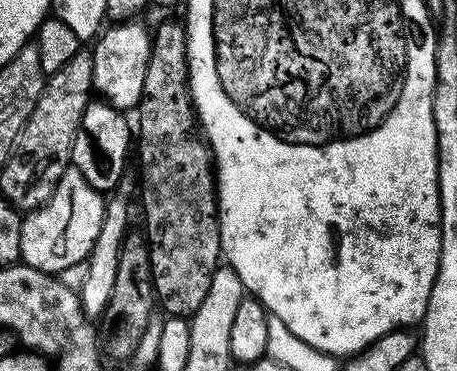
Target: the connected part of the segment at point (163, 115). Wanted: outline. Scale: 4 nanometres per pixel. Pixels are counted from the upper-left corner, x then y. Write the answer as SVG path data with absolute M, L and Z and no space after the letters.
M162 24L150 44L144 93L138 104L138 147L140 143L144 183L156 194L148 207L148 227L156 238L156 244L150 247L152 277L159 302L168 303L169 313L190 317L206 301L210 281L222 263L218 183L214 178L213 153L198 134L196 109L189 91L185 24Z

